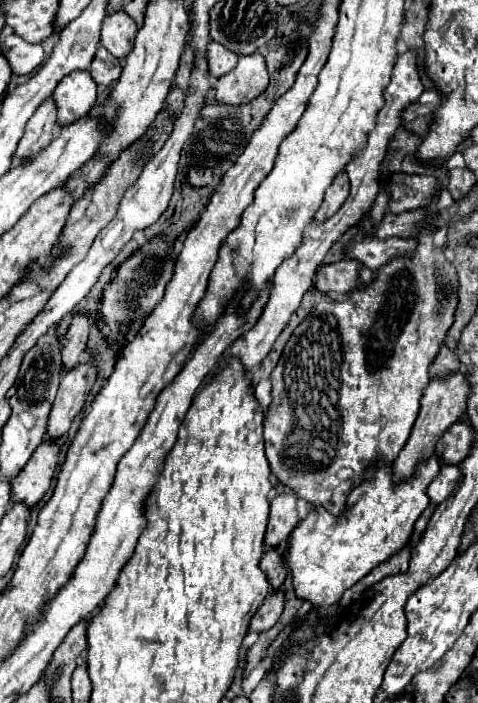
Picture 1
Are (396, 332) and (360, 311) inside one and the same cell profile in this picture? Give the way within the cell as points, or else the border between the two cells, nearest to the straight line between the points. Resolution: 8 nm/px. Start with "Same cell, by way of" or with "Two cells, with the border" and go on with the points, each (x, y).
Same cell, by way of (371, 333)

